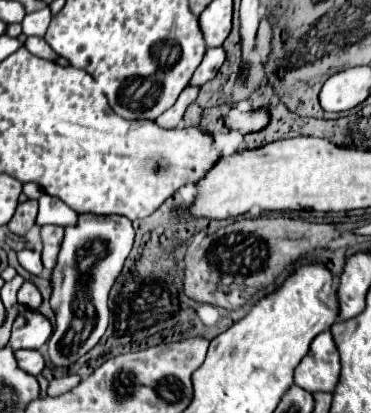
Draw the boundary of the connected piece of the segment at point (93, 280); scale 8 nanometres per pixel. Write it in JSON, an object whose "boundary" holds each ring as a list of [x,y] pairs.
{"boundary":[[[80,214],[74,226],[64,228],[60,260],[52,270],[50,306],[56,314],[56,330],[48,340],[48,356],[56,366],[70,366],[98,344],[106,332],[110,310],[108,292],[122,272],[134,242],[132,222],[124,216]]]}

